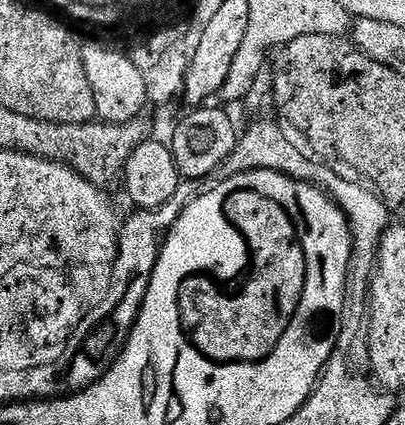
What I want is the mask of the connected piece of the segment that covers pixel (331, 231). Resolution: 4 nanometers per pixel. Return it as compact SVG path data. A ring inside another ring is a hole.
M271 171L265 176L265 187L273 191L275 204L277 197L283 197L281 207L289 207L289 216L297 222L299 231L305 235L305 247L309 251L309 257L317 257L315 263L311 261L311 279L317 279L321 283L319 289L315 291L313 303L321 301L321 307L325 307L327 303L323 301L329 301L331 310L335 314L339 313L345 304L343 284L347 281L347 268L351 265L351 245L353 246L351 222L347 220L347 214L339 208L339 203L334 197L310 180L296 179L294 176ZM307 231L321 231L321 233L307 233Z

